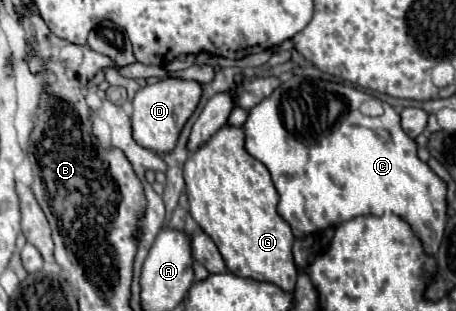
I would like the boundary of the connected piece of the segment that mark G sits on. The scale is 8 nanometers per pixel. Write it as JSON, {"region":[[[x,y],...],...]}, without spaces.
{"region":[[[221,127],[185,163],[185,183],[191,217],[215,241],[227,269],[239,277],[267,281],[291,293],[297,269],[291,255],[293,233],[277,213],[279,195],[267,167],[251,157],[245,147],[245,133],[239,127]]]}

